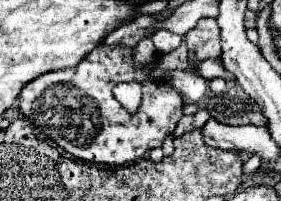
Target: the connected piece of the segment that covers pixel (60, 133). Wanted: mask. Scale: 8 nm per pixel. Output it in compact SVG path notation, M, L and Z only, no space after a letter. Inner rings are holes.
M100 43L76 67L32 79L18 95L20 113L30 119L38 133L82 161L104 165L126 165L148 157L174 131L182 117L182 107L182 95L166 81L156 81L152 67L136 67L132 49L106 43ZM120 81L138 81L142 85L142 105L136 115L128 113L112 95L112 87Z

